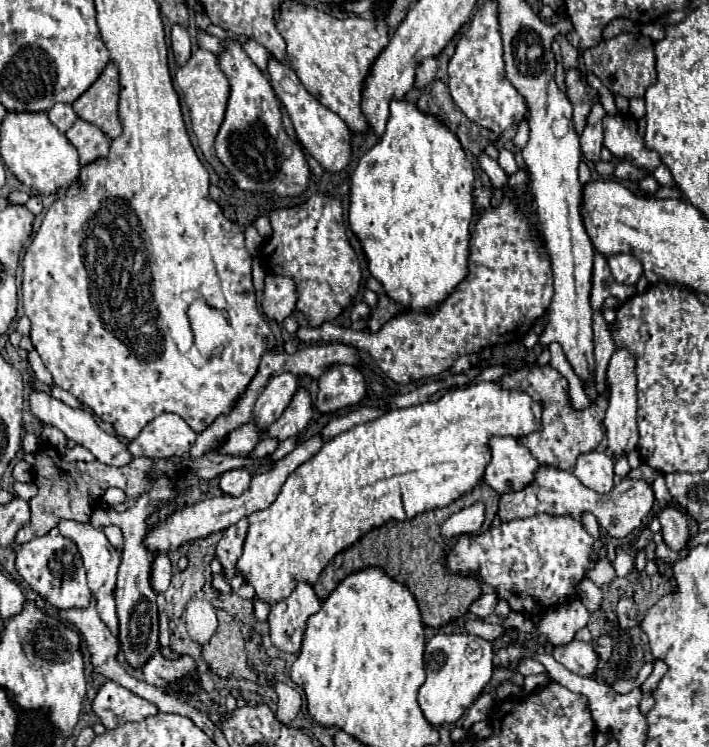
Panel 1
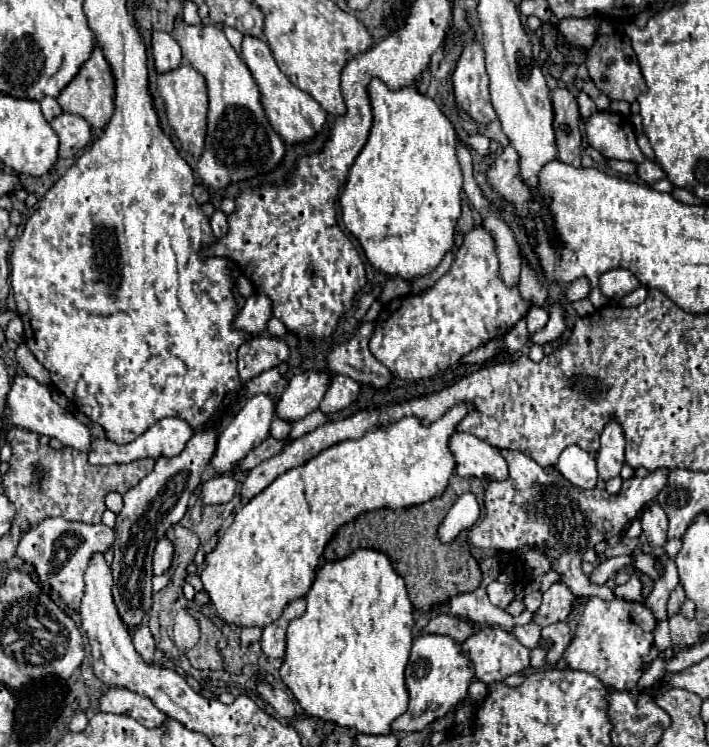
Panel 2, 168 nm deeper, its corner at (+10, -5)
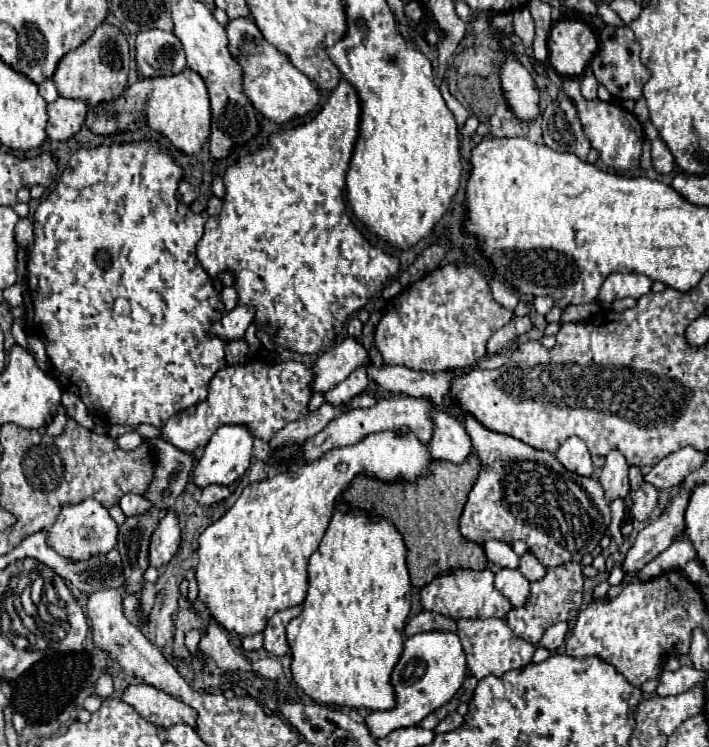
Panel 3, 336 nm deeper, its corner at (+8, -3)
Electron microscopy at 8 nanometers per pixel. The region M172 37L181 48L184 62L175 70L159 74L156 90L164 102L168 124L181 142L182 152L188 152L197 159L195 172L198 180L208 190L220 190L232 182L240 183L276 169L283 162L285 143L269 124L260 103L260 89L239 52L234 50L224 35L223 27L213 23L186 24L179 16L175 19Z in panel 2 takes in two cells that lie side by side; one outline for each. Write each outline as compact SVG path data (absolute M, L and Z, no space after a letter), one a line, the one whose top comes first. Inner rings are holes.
M183 17L175 19L172 37L181 48L184 62L193 66L206 82L208 94L207 134L205 136L204 150L197 158L198 168L195 164L195 172L198 180L208 190L220 190L232 182L240 183L272 169L276 169L283 162L285 156L285 143L274 131L269 119L266 118L264 107L260 103L260 89L254 81L248 66L244 64L239 52L231 46L224 35L223 27L217 27L213 23L186 24Z
M183 62L170 72L158 75L156 90L164 102L168 124L180 140L182 152L192 154L194 159L200 157L204 150L207 134L208 94L204 76L189 63Z

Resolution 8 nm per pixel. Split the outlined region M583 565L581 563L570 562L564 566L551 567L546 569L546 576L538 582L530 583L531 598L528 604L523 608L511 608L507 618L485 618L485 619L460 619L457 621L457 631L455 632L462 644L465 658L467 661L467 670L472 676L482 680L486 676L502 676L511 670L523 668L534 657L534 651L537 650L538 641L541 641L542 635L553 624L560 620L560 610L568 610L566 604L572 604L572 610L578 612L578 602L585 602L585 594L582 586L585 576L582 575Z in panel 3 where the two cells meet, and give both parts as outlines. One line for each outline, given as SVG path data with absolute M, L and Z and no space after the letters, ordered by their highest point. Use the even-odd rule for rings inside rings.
M570 562L564 566L547 568L546 576L542 580L530 583L531 598L528 604L523 608L511 608L505 618L512 632L522 638L522 641L538 645L546 629L560 620L560 610L568 610L566 608L568 602L572 604L572 610L578 612L578 602L585 602L582 590L585 576L582 575L582 567L581 563Z
M501 618L485 619L460 619L457 621L457 631L455 632L462 644L467 670L472 676L482 680L486 676L502 676L511 670L523 668L534 657L537 645L530 645L530 642L522 641L516 636L512 629L508 627L506 620Z

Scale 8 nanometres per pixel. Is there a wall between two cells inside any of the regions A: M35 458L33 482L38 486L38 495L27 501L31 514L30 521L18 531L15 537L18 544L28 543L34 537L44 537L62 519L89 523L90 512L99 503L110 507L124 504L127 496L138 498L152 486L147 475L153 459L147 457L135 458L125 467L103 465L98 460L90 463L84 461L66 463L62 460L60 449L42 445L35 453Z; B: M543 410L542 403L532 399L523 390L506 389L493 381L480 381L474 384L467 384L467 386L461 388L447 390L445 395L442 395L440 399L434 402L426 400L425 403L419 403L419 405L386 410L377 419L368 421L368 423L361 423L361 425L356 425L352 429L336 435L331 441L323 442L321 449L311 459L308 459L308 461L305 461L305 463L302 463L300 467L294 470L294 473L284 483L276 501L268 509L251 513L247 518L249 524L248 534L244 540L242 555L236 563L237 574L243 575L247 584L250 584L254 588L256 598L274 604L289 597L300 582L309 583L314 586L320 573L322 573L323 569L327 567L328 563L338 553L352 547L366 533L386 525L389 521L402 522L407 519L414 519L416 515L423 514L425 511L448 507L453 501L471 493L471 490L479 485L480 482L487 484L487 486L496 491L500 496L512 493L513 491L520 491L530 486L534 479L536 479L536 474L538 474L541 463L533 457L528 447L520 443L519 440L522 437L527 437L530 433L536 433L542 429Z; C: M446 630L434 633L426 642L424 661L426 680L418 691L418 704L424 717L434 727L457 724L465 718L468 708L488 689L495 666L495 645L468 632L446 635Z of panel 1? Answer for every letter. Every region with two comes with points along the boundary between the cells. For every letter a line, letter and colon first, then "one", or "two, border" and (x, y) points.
A: two, border (126, 496), (119, 488), (110, 486), (101, 495), (100, 502)
B: two, border (518, 440), (506, 436), (493, 437), (488, 442), (490, 460), (485, 467), (483, 481)
C: one

